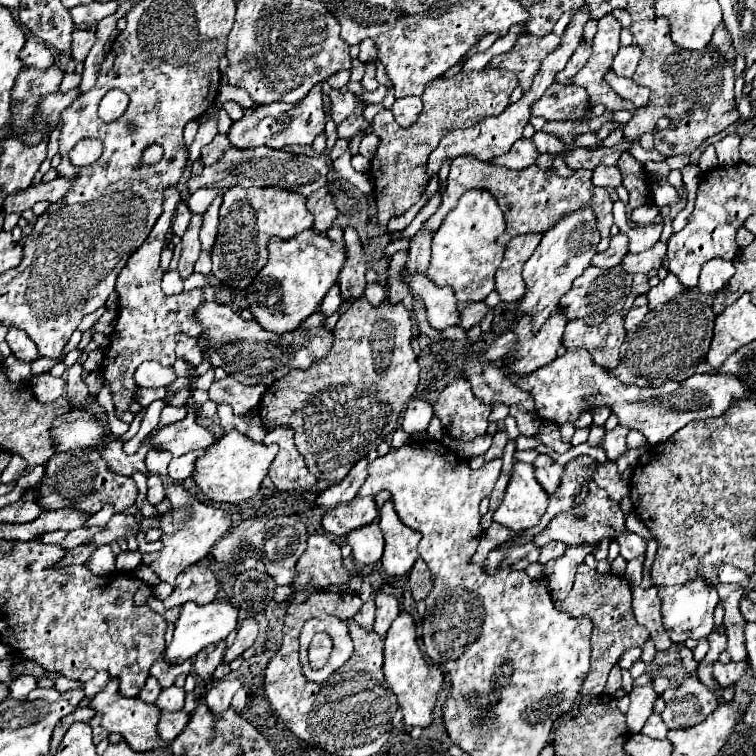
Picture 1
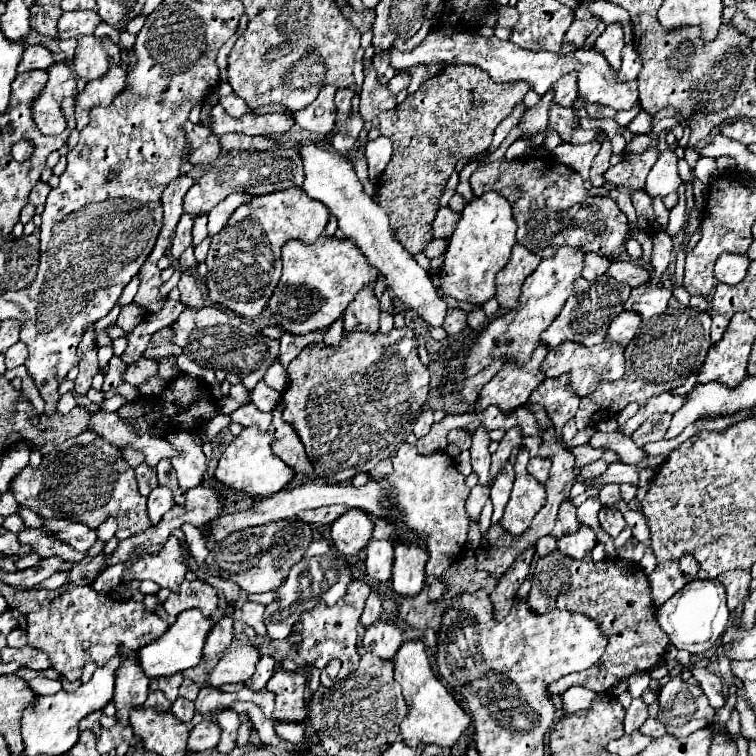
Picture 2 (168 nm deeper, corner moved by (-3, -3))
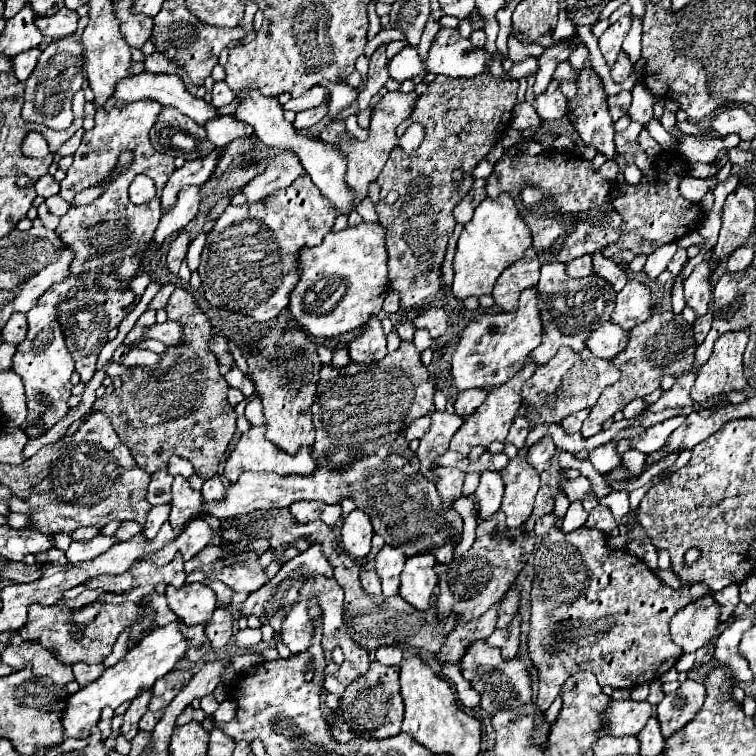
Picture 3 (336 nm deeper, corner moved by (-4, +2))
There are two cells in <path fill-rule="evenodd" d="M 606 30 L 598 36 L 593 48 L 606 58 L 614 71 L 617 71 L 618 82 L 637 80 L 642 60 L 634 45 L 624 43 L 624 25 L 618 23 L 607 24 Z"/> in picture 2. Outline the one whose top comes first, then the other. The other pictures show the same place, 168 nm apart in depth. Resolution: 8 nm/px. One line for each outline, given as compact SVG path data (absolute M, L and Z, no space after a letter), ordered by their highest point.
M618 23L607 24L606 30L598 36L593 48L606 58L614 71L621 68L621 50L624 49L624 25Z
M624 45L624 49L621 50L621 68L616 75L617 81L629 82L637 80L641 68L642 60L639 54L637 54L634 45Z

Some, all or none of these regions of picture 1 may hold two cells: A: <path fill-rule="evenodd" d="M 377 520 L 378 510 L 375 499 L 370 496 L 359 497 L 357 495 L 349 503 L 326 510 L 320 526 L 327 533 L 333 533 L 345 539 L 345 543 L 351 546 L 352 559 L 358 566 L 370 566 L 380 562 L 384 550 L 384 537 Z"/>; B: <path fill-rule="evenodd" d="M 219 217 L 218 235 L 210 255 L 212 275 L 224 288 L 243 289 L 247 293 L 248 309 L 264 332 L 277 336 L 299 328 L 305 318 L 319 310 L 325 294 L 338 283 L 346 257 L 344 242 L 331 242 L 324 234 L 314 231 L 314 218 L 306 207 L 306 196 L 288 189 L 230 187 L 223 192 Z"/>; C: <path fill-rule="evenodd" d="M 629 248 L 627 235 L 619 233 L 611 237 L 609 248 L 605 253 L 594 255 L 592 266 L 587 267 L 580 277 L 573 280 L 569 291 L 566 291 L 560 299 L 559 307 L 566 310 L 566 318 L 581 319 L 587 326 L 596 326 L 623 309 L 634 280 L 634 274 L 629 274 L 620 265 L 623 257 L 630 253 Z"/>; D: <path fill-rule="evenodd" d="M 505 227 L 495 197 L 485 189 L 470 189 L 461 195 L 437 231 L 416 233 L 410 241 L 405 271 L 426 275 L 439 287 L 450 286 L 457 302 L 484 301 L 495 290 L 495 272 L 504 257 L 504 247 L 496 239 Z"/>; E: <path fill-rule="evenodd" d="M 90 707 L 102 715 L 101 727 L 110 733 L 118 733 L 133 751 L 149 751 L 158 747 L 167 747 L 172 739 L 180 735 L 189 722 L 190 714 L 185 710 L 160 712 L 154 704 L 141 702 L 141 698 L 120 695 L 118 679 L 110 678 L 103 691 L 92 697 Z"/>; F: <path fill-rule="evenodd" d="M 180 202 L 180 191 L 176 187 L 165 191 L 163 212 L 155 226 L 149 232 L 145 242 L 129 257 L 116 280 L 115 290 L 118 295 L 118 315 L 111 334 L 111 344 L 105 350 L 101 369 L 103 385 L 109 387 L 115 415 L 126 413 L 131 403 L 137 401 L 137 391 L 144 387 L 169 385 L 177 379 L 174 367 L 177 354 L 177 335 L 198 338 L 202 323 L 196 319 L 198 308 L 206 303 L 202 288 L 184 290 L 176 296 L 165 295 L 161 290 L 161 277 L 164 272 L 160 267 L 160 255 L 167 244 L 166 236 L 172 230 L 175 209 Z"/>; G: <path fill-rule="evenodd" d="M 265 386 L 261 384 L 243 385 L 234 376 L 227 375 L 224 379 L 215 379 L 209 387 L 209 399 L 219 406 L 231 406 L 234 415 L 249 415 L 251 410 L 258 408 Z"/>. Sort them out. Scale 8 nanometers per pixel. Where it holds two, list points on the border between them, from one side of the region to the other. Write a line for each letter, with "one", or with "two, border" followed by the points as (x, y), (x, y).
A: two, border (376, 521), (368, 522), (351, 530), (345, 538)
B: two, border (312, 229), (305, 229), (288, 238), (273, 235), (267, 241), (264, 265), (243, 289)
C: two, border (619, 264), (608, 268), (592, 266)
D: two, border (434, 232), (430, 242), (430, 258), (425, 271), (426, 274)
E: two, border (162, 712), (156, 722), (155, 729), (156, 734), (167, 744)
F: two, border (171, 366), (161, 364), (155, 359), (145, 360), (133, 373), (134, 382), (139, 387)
G: one

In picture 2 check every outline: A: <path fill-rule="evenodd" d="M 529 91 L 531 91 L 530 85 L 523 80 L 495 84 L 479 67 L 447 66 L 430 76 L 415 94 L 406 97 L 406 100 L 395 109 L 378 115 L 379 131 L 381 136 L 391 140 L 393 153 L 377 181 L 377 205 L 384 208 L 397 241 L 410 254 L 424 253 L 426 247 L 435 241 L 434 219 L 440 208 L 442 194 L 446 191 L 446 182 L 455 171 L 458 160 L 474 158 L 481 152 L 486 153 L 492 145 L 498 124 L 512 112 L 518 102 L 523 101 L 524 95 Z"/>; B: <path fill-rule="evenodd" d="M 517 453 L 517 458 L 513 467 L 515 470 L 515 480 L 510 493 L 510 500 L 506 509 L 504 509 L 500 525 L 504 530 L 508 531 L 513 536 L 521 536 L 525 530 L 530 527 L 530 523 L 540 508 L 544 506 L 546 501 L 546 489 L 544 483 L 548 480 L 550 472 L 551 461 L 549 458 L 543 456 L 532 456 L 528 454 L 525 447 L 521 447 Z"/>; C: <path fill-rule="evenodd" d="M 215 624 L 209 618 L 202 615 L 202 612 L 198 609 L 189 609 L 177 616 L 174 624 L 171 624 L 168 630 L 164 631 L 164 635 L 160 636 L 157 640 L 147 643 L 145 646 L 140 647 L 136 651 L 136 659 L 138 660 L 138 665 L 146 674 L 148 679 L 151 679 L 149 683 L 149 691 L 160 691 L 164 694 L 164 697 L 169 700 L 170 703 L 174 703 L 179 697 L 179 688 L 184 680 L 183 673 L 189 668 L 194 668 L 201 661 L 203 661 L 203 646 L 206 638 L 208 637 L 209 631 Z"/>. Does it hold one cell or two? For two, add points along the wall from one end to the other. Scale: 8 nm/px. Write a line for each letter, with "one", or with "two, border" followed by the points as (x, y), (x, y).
A: one
B: two, border (530, 457), (527, 461), (526, 469), (543, 484)
C: two, border (182, 673), (177, 672), (170, 676), (151, 679)

